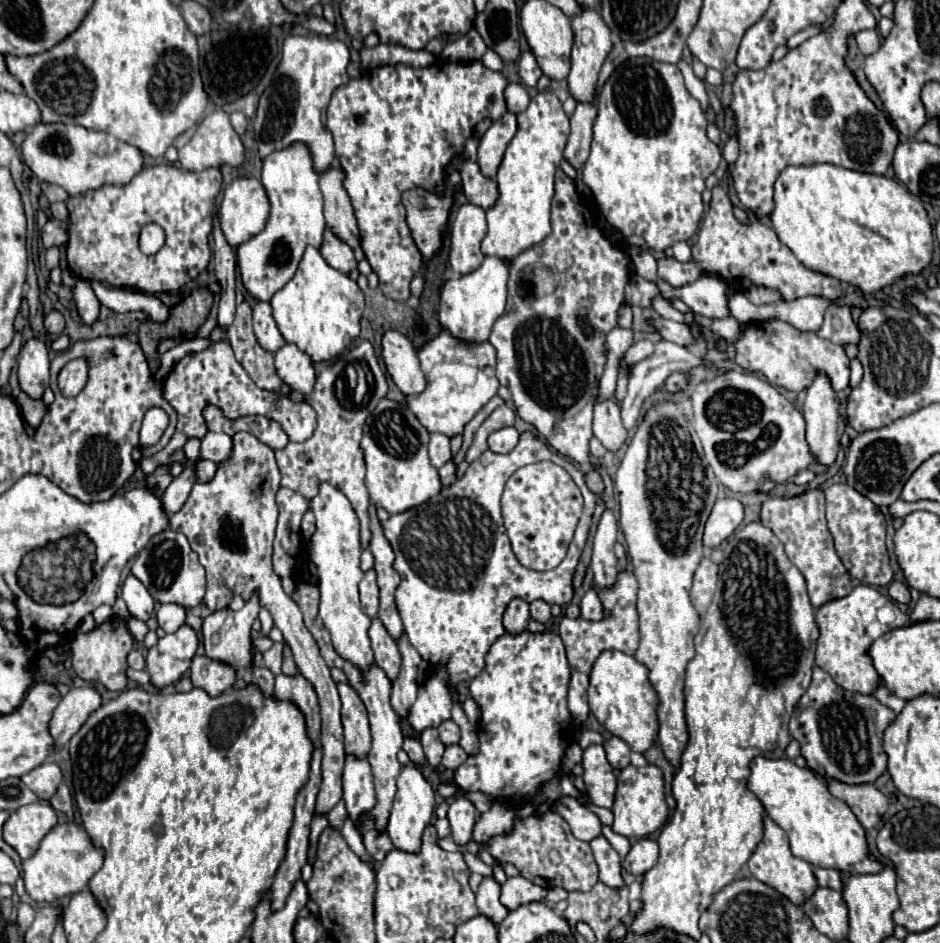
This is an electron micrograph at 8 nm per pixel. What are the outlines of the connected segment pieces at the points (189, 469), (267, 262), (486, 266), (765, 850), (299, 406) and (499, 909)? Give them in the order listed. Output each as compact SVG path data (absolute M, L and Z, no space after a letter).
M186 465L182 475L172 479L172 483L168 485L168 489L164 491L162 495L162 507L164 507L164 513L170 517L172 513L180 511L182 505L186 503L188 495L190 495L190 489L192 485L196 483L196 471L194 471L194 465Z
M294 143L284 151L274 151L262 163L262 185L270 199L270 219L258 235L236 249L238 269L246 291L258 301L270 301L296 273L306 245L320 247L324 233L324 199L318 189L318 173L312 169L312 157L306 145Z
M486 257L484 263L472 273L448 279L442 289L440 309L438 309L442 327L454 333L454 337L462 337L464 341L488 341L494 321L504 313L506 307L508 269L510 263L506 259Z
M770 817L764 819L764 839L758 843L756 851L752 853L752 857L748 861L748 869L756 879L770 885L780 895L788 897L794 905L802 905L818 889L818 881L814 877L812 867L806 861L792 855L790 845L788 845L788 835Z
M226 339L212 343L208 349L200 353L190 353L188 357L180 359L176 367L170 371L168 379L164 381L162 397L176 409L178 425L170 443L162 451L158 451L152 457L144 457L140 461L140 469L144 471L144 475L152 475L162 465L172 467L172 463L182 463L182 465L188 463L184 455L186 441L192 437L202 439L208 433L206 421L202 417L202 411L206 405L220 407L228 419L238 419L246 415L262 415L262 417L274 419L282 425L290 441L306 441L308 437L312 437L316 429L316 411L306 401L298 403L298 401L292 401L288 395L280 395L280 393L256 387L254 381L244 371L244 367L236 361L232 347Z
M484 877L480 889L476 891L476 907L480 915L486 915L494 925L500 925L508 915L508 909L500 903L500 885L492 877Z

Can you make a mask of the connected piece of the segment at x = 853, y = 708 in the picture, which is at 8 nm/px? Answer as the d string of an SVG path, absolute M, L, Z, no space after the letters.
M814 667L812 683L790 719L790 735L800 741L802 757L816 775L862 785L874 783L886 771L888 757L882 749L882 735L894 719L896 713L876 701L874 695L844 691L828 673Z

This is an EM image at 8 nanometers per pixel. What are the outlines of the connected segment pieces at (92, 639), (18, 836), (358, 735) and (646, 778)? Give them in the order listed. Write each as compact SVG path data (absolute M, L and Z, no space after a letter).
M110 617L106 623L102 623L100 627L92 629L90 633L76 633L72 643L72 669L76 671L76 675L84 681L92 681L92 683L100 683L110 691L122 691L126 687L126 655L134 649L134 637L130 635L126 621L120 617Z
M30 803L14 813L4 823L4 841L20 855L28 859L36 853L44 835L58 823L54 809L48 803Z
M338 683L342 699L342 725L344 725L344 747L348 755L364 759L370 751L370 725L362 699L348 683Z
M650 763L644 767L634 767L634 765L624 767L622 773L618 775L618 791L616 791L616 801L614 801L612 813L614 813L612 829L628 839L642 839L642 837L658 831L668 819L662 771Z

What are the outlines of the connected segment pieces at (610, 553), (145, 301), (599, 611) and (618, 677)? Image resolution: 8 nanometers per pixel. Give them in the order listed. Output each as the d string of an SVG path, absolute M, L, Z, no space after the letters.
M604 505L604 513L598 523L598 531L594 535L594 547L592 547L592 573L598 587L610 587L616 577L616 555L614 555L614 543L618 537L618 525L614 513Z
M98 281L92 283L94 291L98 291L98 297L104 305L112 303L114 313L128 313L128 311L144 311L150 315L152 321L164 323L168 319L168 307L154 295L132 291L132 289L116 289L116 287L104 287Z
M590 589L582 597L582 601L580 601L580 617L590 619L590 621L600 621L604 617L604 609L602 609L602 603L598 601L596 589Z
M604 651L590 673L590 687L588 687L588 701L590 711L604 725L612 735L620 737L630 745L636 753L646 753L656 737L658 737L658 695L648 681L648 669L638 663L632 655L622 651Z

